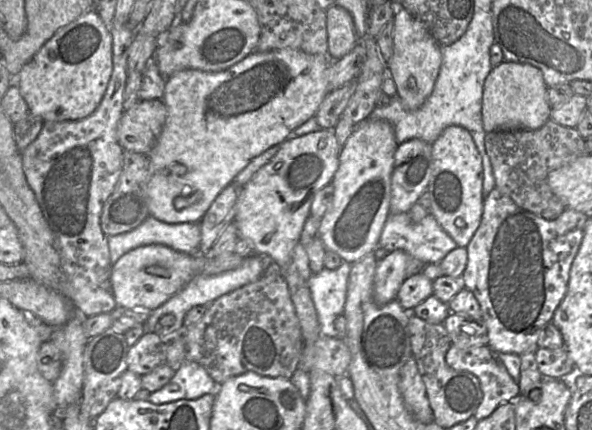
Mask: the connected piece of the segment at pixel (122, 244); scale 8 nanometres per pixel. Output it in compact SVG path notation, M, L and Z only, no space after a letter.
M151 216L129 232L107 237L112 264L128 251L150 244L161 244L178 252L196 255L200 240L199 223L168 224Z

